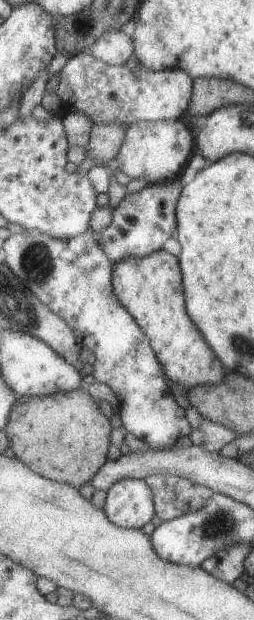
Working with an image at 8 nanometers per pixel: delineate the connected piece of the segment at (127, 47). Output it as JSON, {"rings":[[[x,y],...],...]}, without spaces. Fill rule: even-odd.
{"rings":[[[121,31],[103,33],[98,41],[82,52],[91,53],[94,57],[110,65],[125,65],[134,53],[132,38]]]}

